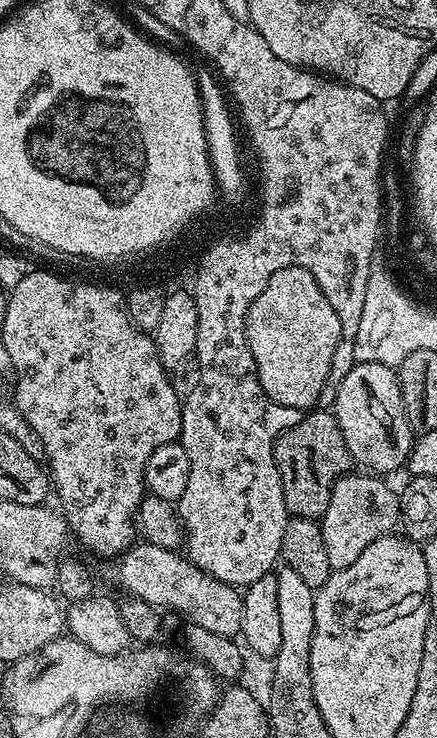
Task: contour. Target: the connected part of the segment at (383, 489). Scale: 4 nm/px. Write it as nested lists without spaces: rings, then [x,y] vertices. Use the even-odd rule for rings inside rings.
[[[352,470],[346,476],[339,476],[332,484],[332,493],[320,525],[333,571],[346,569],[370,543],[389,535],[399,525],[400,498],[397,489],[392,489],[384,480],[387,479],[364,470]]]

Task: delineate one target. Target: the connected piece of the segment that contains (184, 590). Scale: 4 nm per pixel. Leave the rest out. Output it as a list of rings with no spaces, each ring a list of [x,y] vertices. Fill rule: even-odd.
[[[136,542],[119,557],[118,563],[116,576],[121,586],[128,588],[127,595],[131,599],[146,602],[156,610],[169,608],[172,612],[181,612],[188,622],[213,634],[235,637],[239,633],[243,595],[226,582],[194,566],[187,555],[147,542]]]

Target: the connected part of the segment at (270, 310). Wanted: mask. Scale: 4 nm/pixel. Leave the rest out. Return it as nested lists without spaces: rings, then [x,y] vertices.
[[[282,267],[270,276],[266,289],[247,311],[246,338],[258,370],[259,384],[271,401],[301,412],[319,403],[336,359],[341,323],[305,267]]]

